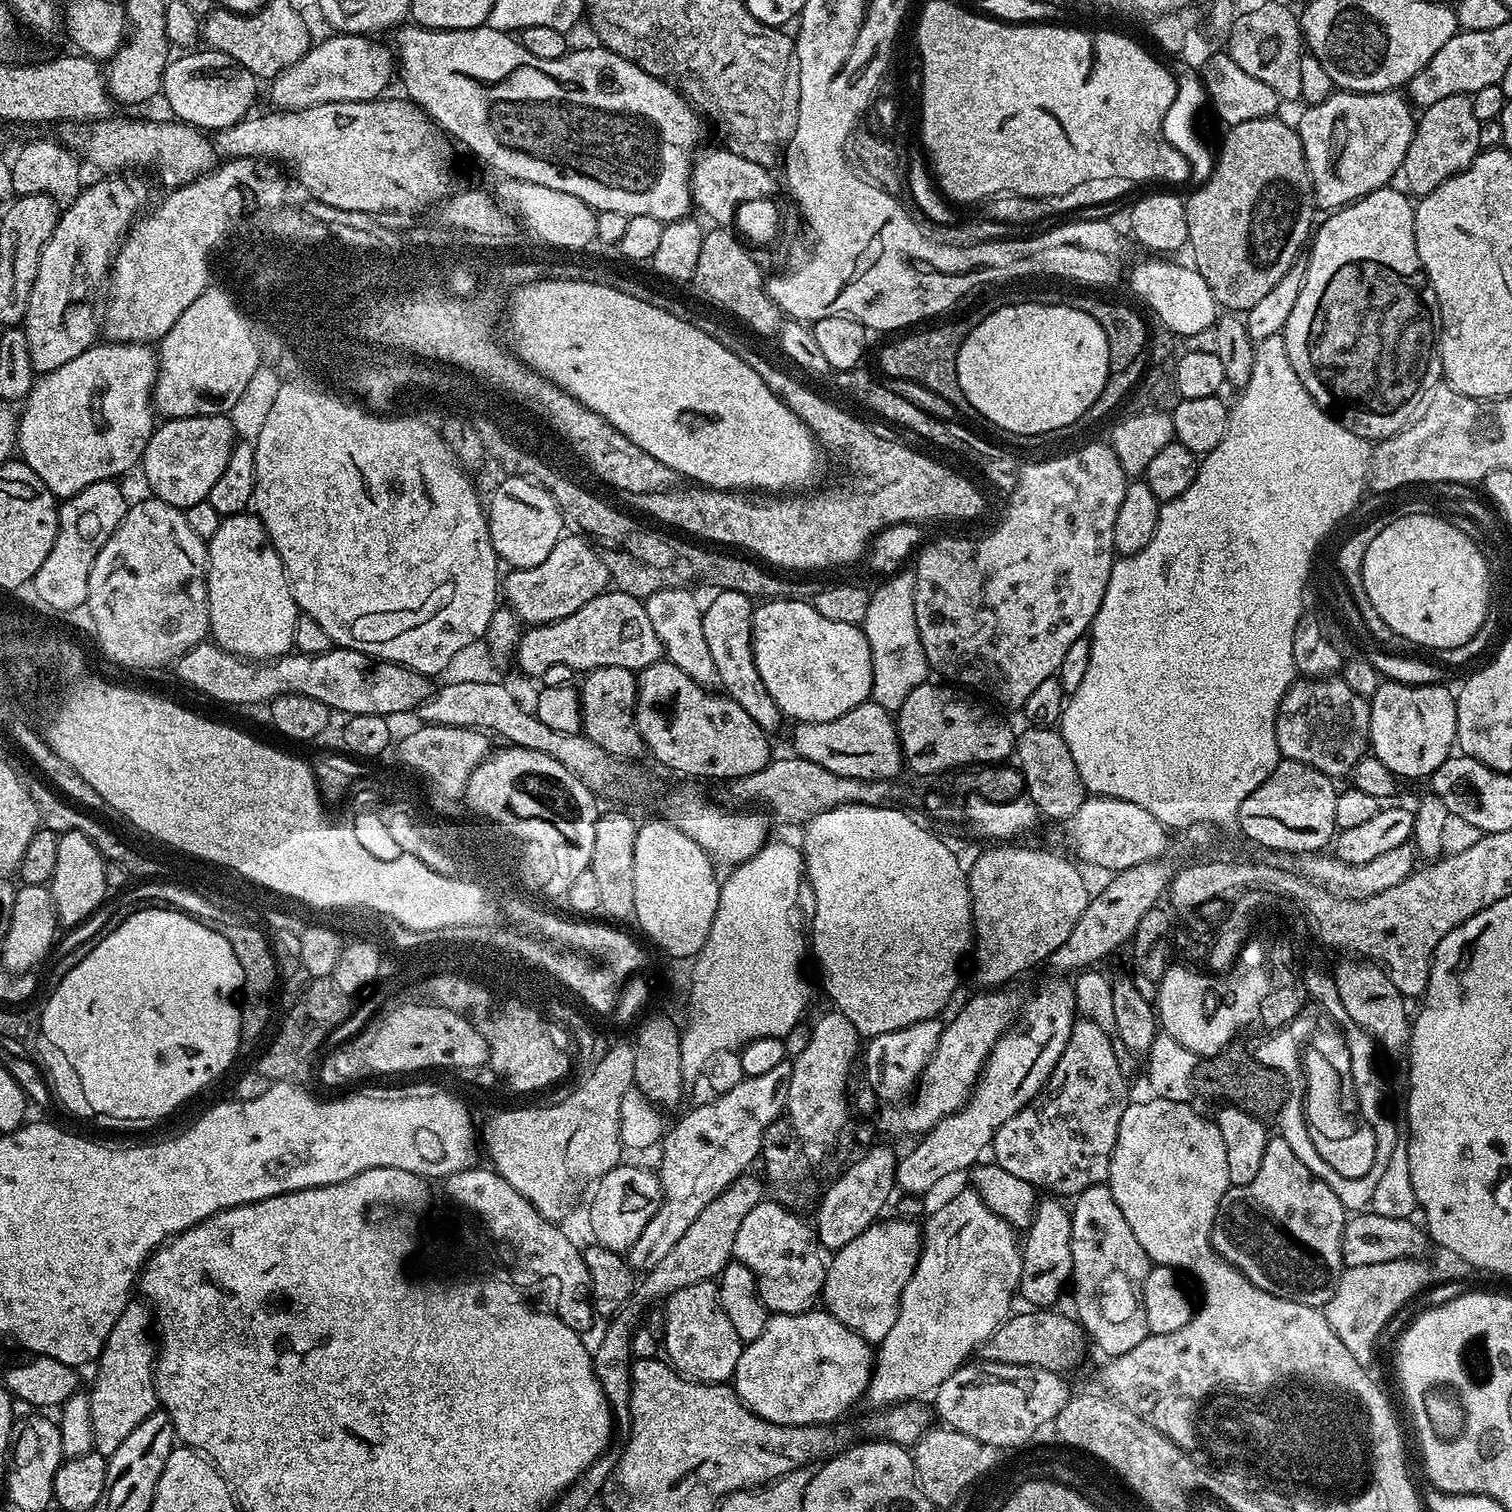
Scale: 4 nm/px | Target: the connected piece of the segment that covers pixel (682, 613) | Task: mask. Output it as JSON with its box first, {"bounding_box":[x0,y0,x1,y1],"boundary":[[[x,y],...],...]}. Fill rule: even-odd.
{"bounding_box":[643,588,720,689],"boundary":[[[661,588],[643,598],[644,613],[650,618],[650,626],[654,626],[654,634],[658,634],[658,642],[662,642],[666,659],[684,674],[690,674],[694,682],[711,689],[719,685],[720,679],[706,646],[706,634],[702,634],[702,604],[696,601],[694,593],[688,588]]]}

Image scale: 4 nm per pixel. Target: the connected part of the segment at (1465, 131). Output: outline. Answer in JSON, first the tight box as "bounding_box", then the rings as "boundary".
{"bounding_box":[1402,94,1482,198],"boundary":[[[1451,94],[1450,97],[1441,98],[1434,105],[1423,109],[1416,122],[1416,133],[1410,142],[1410,150],[1406,150],[1402,169],[1402,180],[1404,176],[1405,182],[1408,183],[1407,191],[1416,198],[1425,196],[1430,194],[1430,190],[1442,186],[1442,182],[1446,182],[1452,176],[1457,176],[1459,172],[1469,168],[1474,162],[1474,158],[1482,151],[1479,144],[1479,126],[1480,120],[1474,118],[1471,95]]]}

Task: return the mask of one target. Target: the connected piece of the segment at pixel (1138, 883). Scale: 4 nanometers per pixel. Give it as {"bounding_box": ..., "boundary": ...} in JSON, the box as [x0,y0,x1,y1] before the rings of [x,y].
{"bounding_box":[1046,858,1178,974],"boundary":[[[1161,858],[1159,860],[1151,860],[1150,862],[1142,862],[1138,866],[1130,866],[1126,870],[1115,873],[1111,877],[1112,880],[1100,893],[1093,895],[1089,899],[1086,910],[1082,910],[1082,918],[1078,918],[1078,922],[1074,922],[1074,930],[1070,930],[1070,938],[1066,938],[1066,942],[1062,942],[1062,946],[1058,946],[1058,950],[1054,950],[1054,954],[1048,957],[1046,964],[1053,973],[1068,974],[1064,972],[1079,973],[1081,970],[1091,969],[1099,960],[1104,960],[1112,951],[1118,949],[1122,944],[1127,945],[1131,941],[1134,930],[1138,930],[1138,922],[1142,919],[1142,914],[1146,914],[1146,910],[1157,907],[1161,903],[1160,899],[1165,899],[1166,893],[1172,884],[1172,879],[1178,871],[1178,864],[1169,858]]]}

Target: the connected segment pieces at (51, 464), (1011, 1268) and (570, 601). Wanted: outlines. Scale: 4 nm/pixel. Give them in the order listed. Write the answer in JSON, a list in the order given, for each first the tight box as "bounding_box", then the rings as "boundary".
[{"bounding_box":[16,342,158,498],"boundary":[[[97,342],[66,366],[43,373],[28,392],[18,412],[16,443],[19,459],[42,478],[57,498],[67,498],[94,486],[94,482],[116,480],[139,465],[154,431],[152,388],[156,384],[158,352],[148,344]]]},{"bounding_box":[866,1190,1022,1410],"boundary":[[[976,1190],[969,1191],[958,1193],[953,1200],[946,1201],[941,1208],[934,1209],[932,1217],[928,1221],[923,1221],[920,1257],[918,1258],[916,1269],[910,1278],[910,1282],[906,1282],[906,1290],[902,1290],[900,1313],[894,1322],[894,1326],[890,1326],[890,1334],[886,1334],[886,1338],[879,1341],[878,1347],[874,1352],[872,1377],[868,1383],[866,1400],[869,1400],[876,1407],[876,1410],[883,1410],[893,1404],[902,1404],[906,1400],[919,1401],[921,1398],[924,1398],[920,1396],[926,1395],[927,1392],[928,1395],[935,1393],[937,1386],[946,1378],[950,1378],[950,1374],[954,1374],[954,1370],[958,1370],[964,1364],[969,1363],[971,1356],[968,1355],[972,1351],[975,1353],[981,1345],[985,1344],[1014,1312],[1012,1295],[1014,1297],[1017,1295],[1020,1279],[1022,1278],[1022,1258],[1020,1257],[1022,1248],[1018,1243],[1017,1229],[1008,1224],[999,1214],[992,1212]]]},{"bounding_box":[502,534,610,626],"boundary":[[[565,534],[561,536],[560,541],[556,543],[554,546],[554,550],[550,550],[550,555],[546,557],[542,562],[538,562],[538,566],[530,566],[529,568],[514,568],[511,569],[507,574],[508,577],[503,577],[502,580],[502,596],[506,599],[507,607],[511,608],[513,612],[515,612],[516,617],[518,617],[521,622],[528,626],[539,626],[541,624],[549,624],[550,622],[554,622],[555,620],[561,620],[562,618],[566,618],[570,614],[574,614],[574,610],[578,610],[582,606],[586,606],[586,602],[590,602],[596,596],[601,596],[603,592],[609,587],[610,581],[608,576],[609,565],[607,563],[604,564],[604,560],[599,556],[598,553],[595,552],[594,549],[591,548],[590,545],[587,544],[589,541],[585,539],[583,535],[580,534]]]}]

